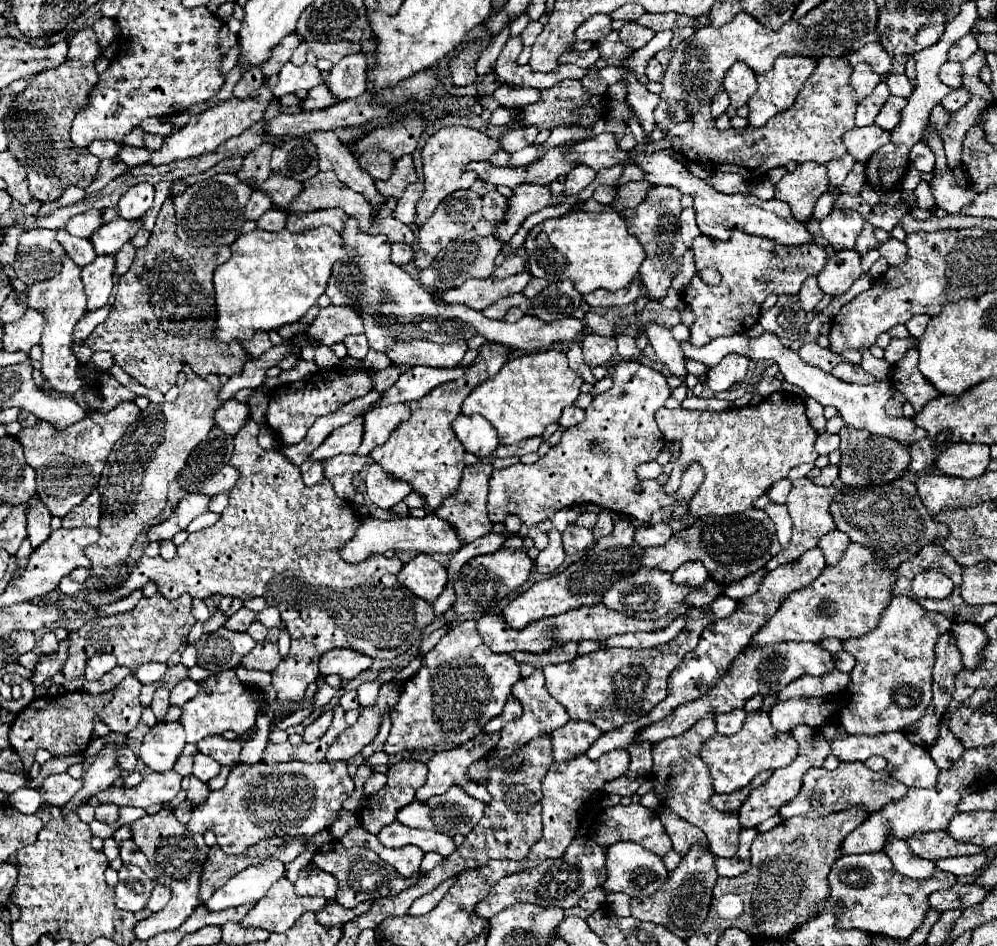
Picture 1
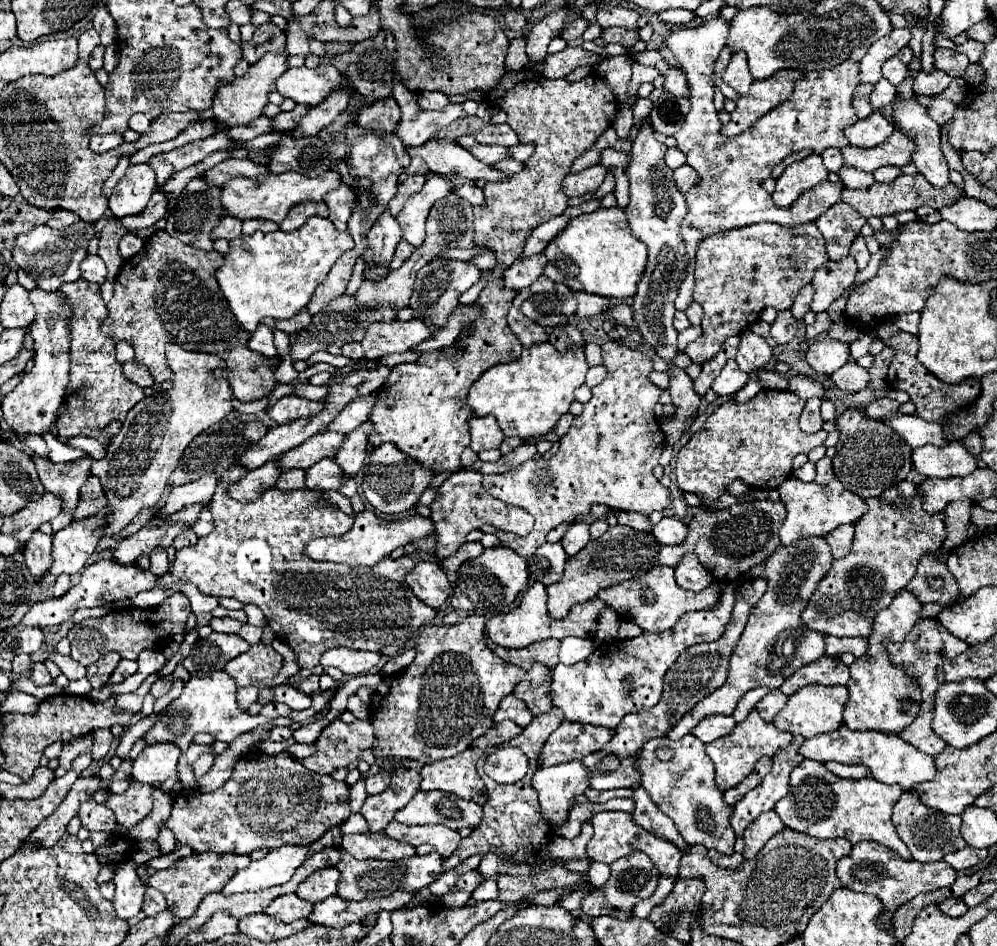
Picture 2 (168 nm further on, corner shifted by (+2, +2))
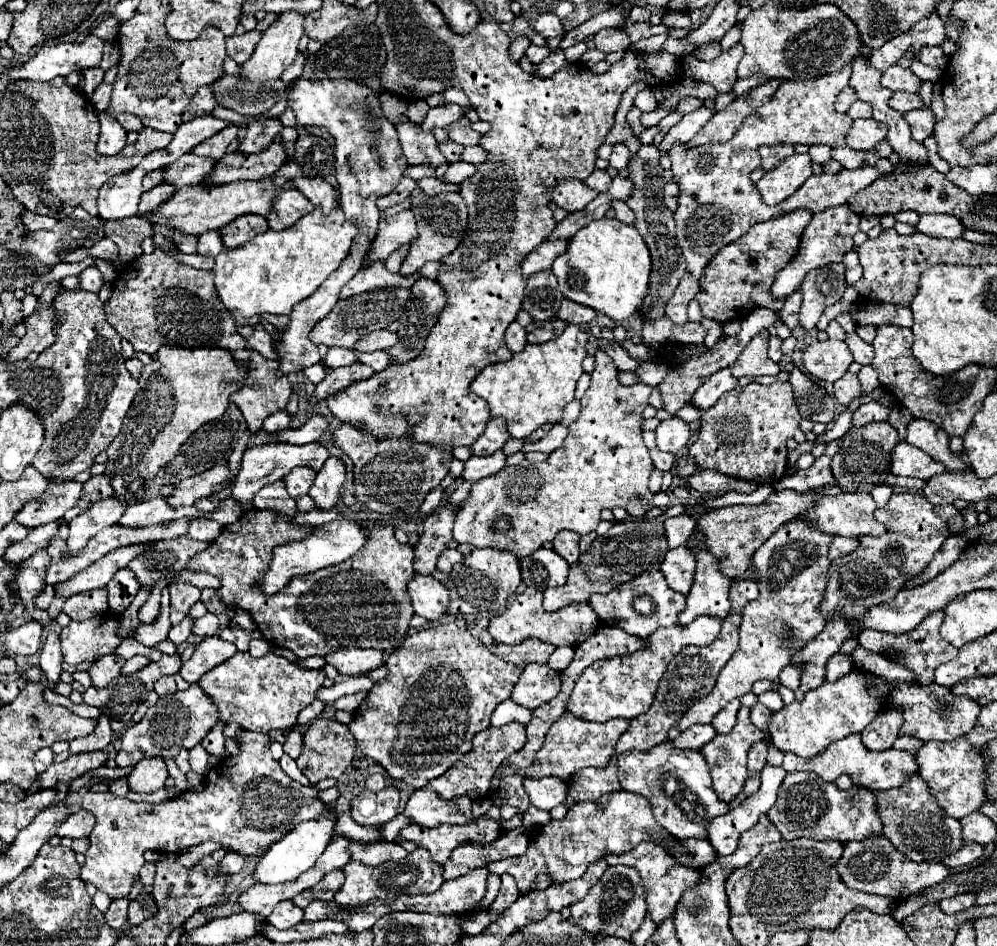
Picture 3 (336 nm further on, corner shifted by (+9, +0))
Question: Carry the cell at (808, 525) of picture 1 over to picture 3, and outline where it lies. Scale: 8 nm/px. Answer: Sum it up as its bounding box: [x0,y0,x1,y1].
[804,492,886,538]

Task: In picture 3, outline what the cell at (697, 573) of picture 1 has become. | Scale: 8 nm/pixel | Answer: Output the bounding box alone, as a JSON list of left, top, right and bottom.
[660,546,696,594]

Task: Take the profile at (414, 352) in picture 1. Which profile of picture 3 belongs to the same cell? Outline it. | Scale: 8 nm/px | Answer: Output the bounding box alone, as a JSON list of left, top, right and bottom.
[354,330,398,352]

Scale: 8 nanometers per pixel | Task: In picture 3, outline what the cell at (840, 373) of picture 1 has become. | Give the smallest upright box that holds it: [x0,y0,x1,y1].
[834,372,862,406]

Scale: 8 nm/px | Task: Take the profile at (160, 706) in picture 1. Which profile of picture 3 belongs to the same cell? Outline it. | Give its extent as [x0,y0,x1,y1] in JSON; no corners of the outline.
[154,676,176,696]

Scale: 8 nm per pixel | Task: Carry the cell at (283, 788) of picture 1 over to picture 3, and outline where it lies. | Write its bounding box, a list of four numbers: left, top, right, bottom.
[80,732,328,900]

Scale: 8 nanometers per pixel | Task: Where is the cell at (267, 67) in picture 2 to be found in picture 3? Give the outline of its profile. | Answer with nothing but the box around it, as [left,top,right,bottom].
[242,10,304,82]

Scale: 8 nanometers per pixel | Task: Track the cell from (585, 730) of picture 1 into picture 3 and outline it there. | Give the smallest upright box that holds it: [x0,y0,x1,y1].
[526,712,630,780]

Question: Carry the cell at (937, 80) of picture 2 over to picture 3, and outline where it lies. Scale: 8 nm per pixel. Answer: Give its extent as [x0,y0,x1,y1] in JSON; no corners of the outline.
[888,92,922,114]

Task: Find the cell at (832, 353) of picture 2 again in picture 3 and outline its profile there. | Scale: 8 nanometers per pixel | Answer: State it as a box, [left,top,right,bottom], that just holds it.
[802,340,852,382]

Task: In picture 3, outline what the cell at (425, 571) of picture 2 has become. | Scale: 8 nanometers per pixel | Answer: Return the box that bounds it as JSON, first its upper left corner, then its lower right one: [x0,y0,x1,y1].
[408,574,450,620]

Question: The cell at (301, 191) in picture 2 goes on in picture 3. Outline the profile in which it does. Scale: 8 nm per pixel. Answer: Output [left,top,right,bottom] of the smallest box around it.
[144,178,278,236]

